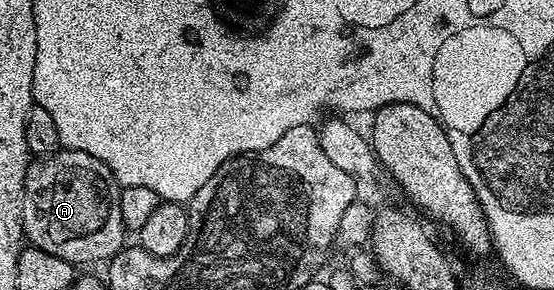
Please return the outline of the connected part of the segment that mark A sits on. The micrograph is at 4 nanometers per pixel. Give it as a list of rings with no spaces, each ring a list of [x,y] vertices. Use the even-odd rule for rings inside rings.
[[[61,148],[55,154],[36,157],[25,176],[24,239],[72,264],[106,263],[125,245],[120,189],[113,172],[89,152]]]

